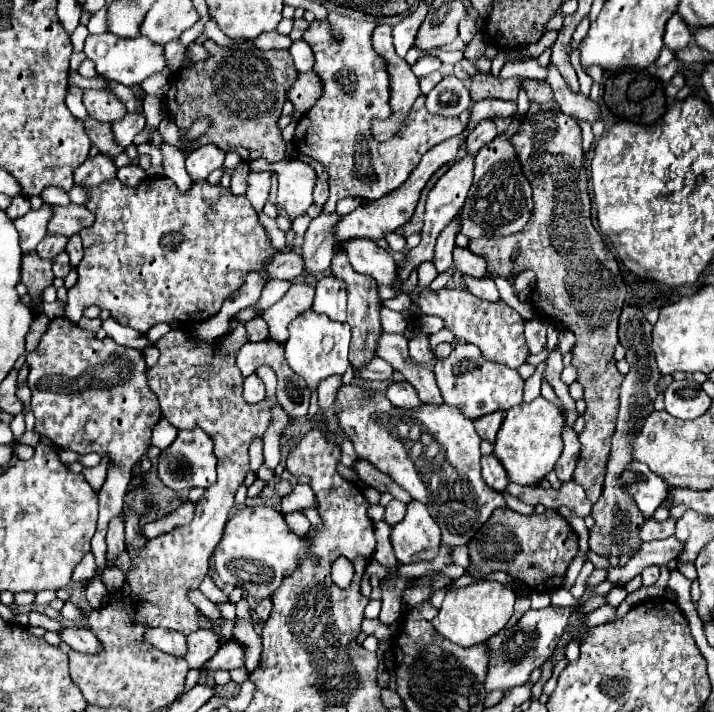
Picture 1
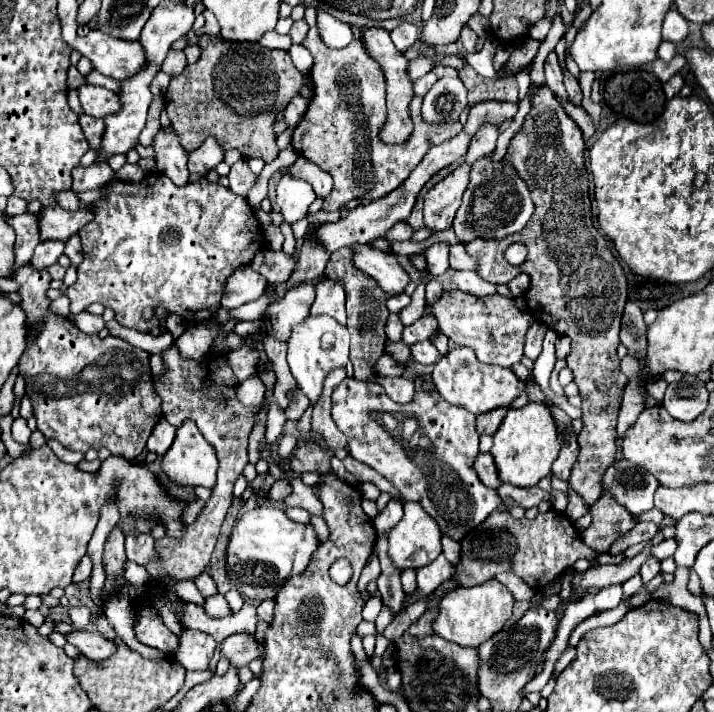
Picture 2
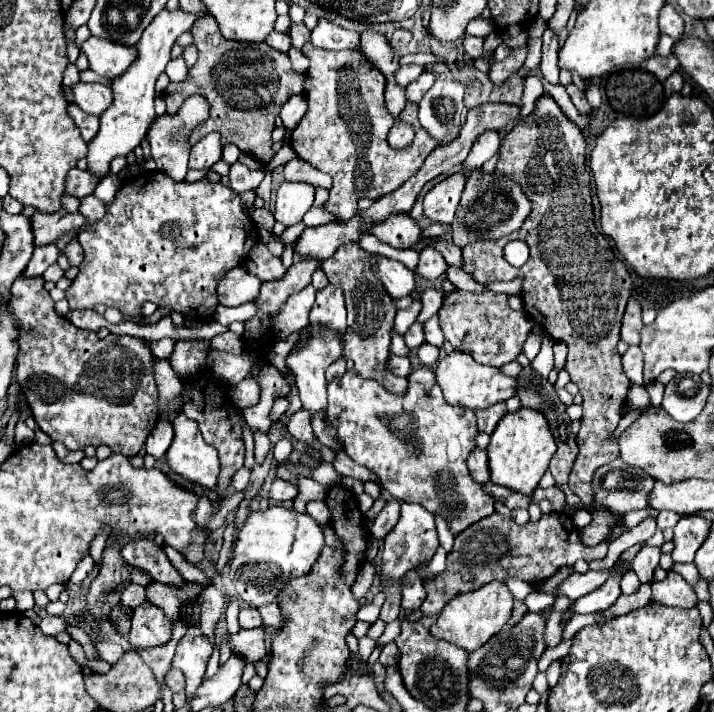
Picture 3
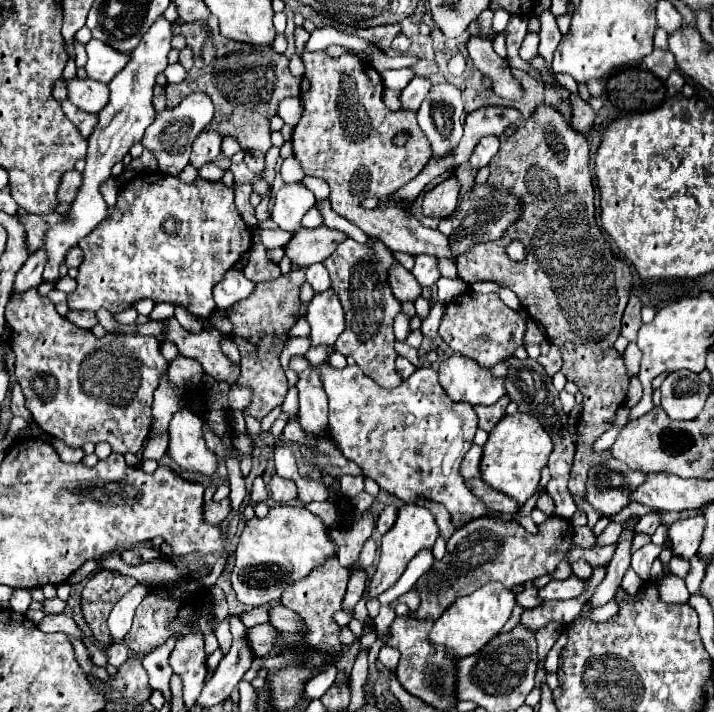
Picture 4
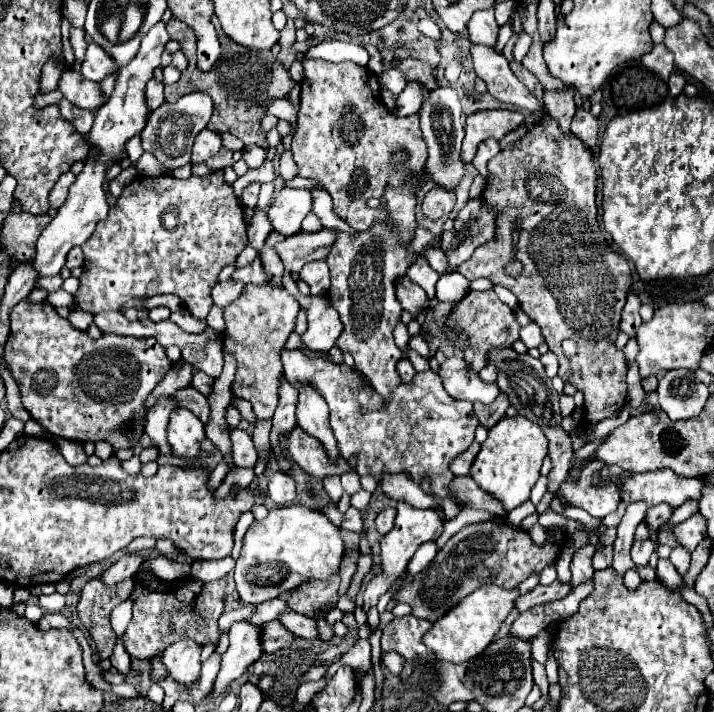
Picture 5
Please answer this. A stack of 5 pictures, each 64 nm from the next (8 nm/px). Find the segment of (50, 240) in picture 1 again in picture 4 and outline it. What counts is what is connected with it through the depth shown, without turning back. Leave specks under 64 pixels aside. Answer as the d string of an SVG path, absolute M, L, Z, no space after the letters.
M44 250L34 252L24 262L24 268L20 268L20 272L16 274L16 280L14 280L14 286L12 286L12 294L24 294L26 290L38 286L42 282L44 264L46 264L46 252Z

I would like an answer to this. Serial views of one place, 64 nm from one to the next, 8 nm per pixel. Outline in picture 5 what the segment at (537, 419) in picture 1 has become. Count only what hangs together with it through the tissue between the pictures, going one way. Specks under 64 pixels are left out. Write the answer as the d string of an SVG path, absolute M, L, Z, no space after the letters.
M506 416L488 430L488 438L484 440L470 468L470 476L484 492L500 500L506 512L510 512L512 508L520 506L530 498L530 490L540 476L542 460L546 454L548 454L548 440L542 434L540 426L536 426L524 416L514 416L514 418Z

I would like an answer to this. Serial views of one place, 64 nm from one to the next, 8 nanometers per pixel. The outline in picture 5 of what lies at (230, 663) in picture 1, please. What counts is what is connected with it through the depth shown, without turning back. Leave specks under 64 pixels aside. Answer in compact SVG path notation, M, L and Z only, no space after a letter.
M278 620L264 624L264 628L262 628L262 648L264 648L266 654L288 648L294 642L296 642L296 636L292 636L292 632L288 632L288 628L284 628L284 624L280 624Z

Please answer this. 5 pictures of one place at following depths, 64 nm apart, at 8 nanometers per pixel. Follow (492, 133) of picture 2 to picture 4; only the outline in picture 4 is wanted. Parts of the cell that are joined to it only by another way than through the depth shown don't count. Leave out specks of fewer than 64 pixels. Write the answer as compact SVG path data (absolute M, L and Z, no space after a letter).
M486 136L486 138L482 138L482 140L478 142L472 158L470 158L472 168L480 170L482 166L486 166L486 164L490 162L490 158L498 152L498 146L500 146L500 140L498 140L496 136Z

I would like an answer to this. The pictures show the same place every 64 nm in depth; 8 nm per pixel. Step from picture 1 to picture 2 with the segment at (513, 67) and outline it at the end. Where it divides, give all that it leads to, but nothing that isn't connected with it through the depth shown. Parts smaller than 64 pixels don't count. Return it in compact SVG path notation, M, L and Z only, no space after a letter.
M486 40L481 51L467 53L466 60L472 68L485 78L498 78L498 74L493 67L493 57L496 53L497 42Z

